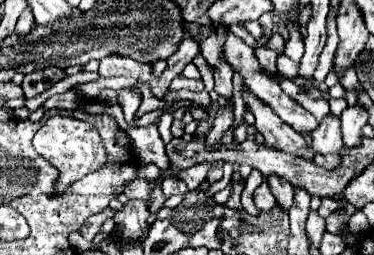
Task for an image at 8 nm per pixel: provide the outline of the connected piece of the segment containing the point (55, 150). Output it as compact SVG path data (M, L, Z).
M69 115L49 117L43 123L41 131L35 133L33 147L43 159L47 159L57 169L57 179L55 179L55 187L53 187L57 195L61 195L67 187L71 187L75 181L79 181L87 173L103 167L105 159L107 159L107 153L103 149L97 129L85 121L77 121L75 117L69 117Z

